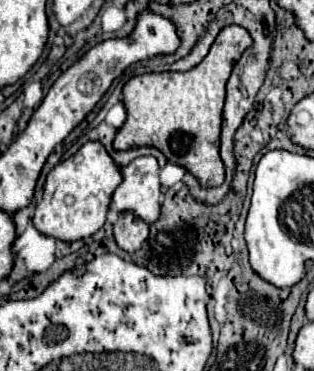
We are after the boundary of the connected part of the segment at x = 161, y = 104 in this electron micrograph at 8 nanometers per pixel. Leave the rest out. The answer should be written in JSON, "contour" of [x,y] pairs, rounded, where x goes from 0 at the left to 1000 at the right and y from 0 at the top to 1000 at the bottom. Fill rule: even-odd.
{"contour":[[[764,67],[713,73],[637,175],[592,197],[465,197],[420,208],[389,235],[401,326],[376,348],[357,396],[401,407],[420,396],[497,396],[522,423],[605,461],[643,504],[694,504],[713,488],[701,429],[701,337],[720,261],[720,218],[758,154],[803,121],[790,84]]]}

